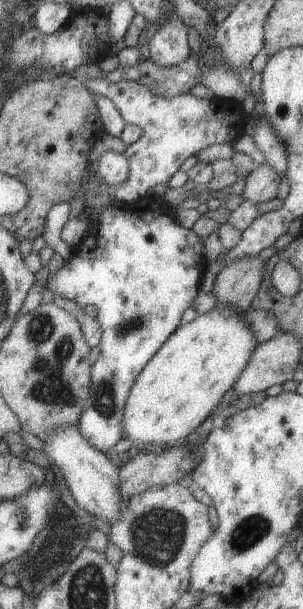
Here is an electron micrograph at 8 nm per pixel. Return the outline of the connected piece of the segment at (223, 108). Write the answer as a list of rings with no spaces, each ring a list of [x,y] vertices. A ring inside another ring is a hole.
[[[104,77],[97,79],[83,79],[83,87],[90,93],[108,98],[116,107],[125,124],[135,124],[141,130],[141,137],[123,152],[128,163],[127,179],[112,189],[113,197],[122,203],[133,203],[146,196],[146,191],[158,184],[169,182],[172,175],[180,169],[183,161],[190,156],[196,156],[200,150],[213,144],[231,143],[244,133],[244,120],[248,116],[242,110],[241,103],[213,96],[211,99],[196,98],[188,93],[164,98],[152,94],[138,81],[120,80],[108,83]]]

